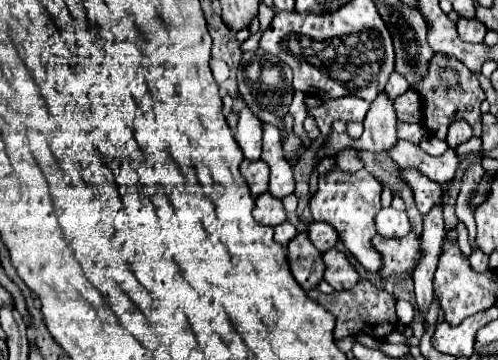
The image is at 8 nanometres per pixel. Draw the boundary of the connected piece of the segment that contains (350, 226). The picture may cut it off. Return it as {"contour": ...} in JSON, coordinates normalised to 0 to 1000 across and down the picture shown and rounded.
{"contour":[[[669,464],[669,475],[641,486],[641,525],[633,531],[620,564],[629,614],[649,614],[673,631],[693,692],[745,758],[761,758],[765,742],[765,708],[745,681],[745,658],[757,647],[753,592],[765,581],[761,542],[765,542],[765,508],[749,486],[741,486],[741,475],[725,469],[713,481],[693,481]]]}

